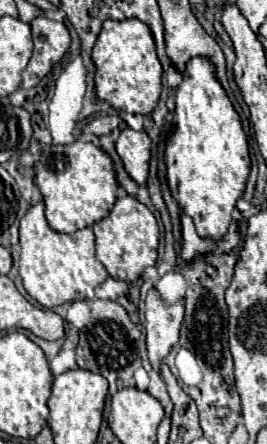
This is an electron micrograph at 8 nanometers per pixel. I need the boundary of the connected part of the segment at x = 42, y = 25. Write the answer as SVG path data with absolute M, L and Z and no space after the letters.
M49 17L33 19L31 31L33 31L35 49L21 75L23 89L35 87L53 69L53 65L61 61L61 57L67 53L71 43L65 23L57 23Z

